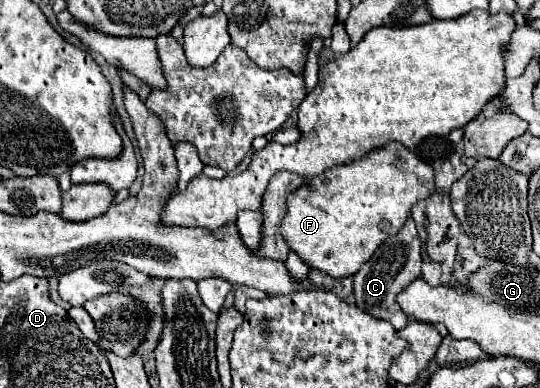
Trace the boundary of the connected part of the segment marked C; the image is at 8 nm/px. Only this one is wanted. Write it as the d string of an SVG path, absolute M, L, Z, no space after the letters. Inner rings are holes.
M410 218L396 236L388 238L374 254L372 258L362 264L362 268L354 274L354 298L356 298L356 306L360 310L366 310L368 314L372 314L374 318L382 318L386 322L390 322L396 330L404 328L408 318L406 314L402 314L402 310L396 304L396 294L398 288L396 286L408 286L412 280L416 280L420 276L420 264L422 264L422 256L420 256L420 238L416 234L416 226L414 220Z

